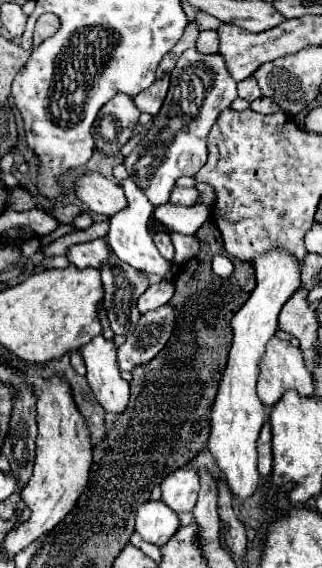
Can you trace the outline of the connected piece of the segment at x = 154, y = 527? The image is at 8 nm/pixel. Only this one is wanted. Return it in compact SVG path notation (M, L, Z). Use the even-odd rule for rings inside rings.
M149 500L137 510L135 530L143 540L155 546L163 546L177 528L179 518L177 514L173 514L173 510L169 510L169 506L163 504L163 500Z

